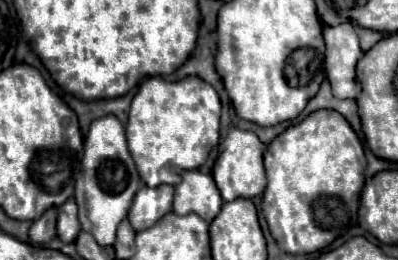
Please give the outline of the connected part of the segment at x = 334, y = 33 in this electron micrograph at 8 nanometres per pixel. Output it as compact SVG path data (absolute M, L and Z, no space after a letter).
M349 22L339 26L323 26L323 38L327 44L325 74L331 82L335 98L357 98L361 86L355 66L363 52L353 26Z

